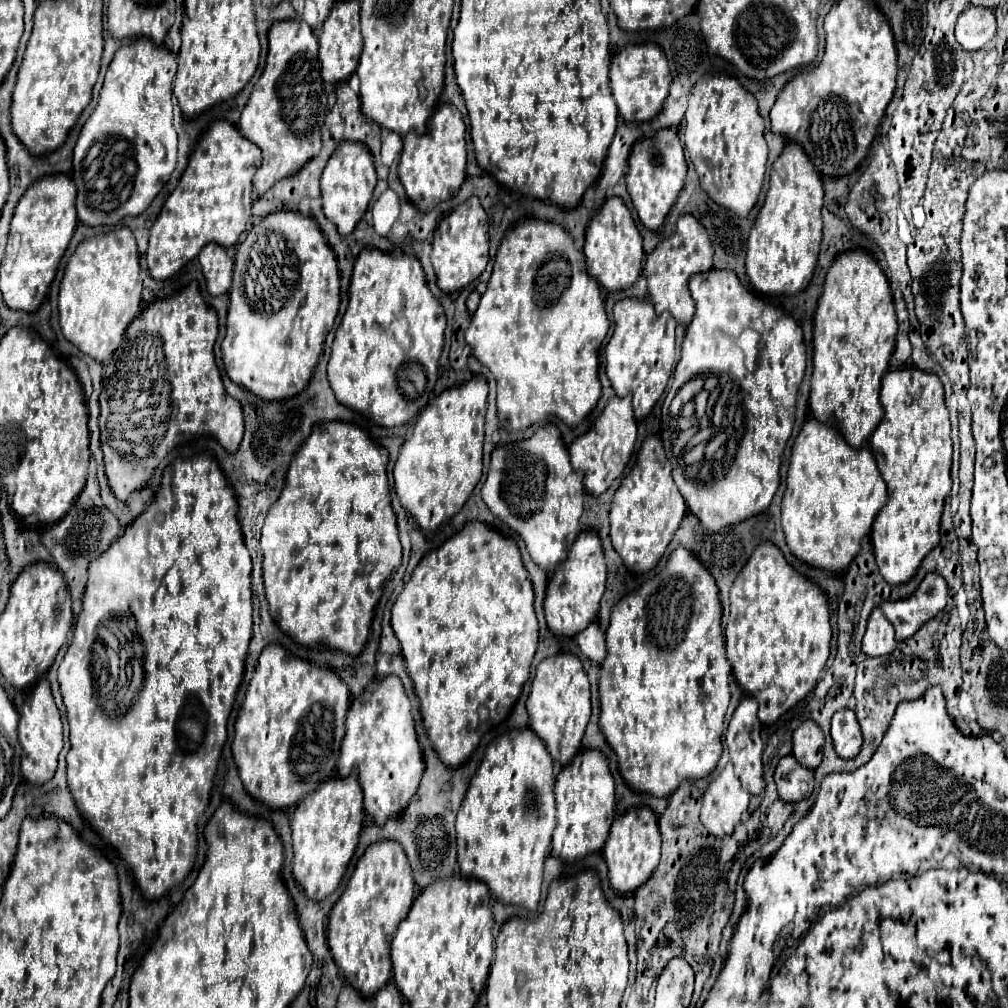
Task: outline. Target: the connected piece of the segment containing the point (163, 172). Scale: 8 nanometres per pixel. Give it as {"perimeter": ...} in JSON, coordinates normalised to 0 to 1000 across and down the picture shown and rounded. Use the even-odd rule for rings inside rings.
{"perimeter":[[[138,37],[130,45],[122,45],[104,74],[98,102],[86,122],[82,124],[74,154],[72,180],[76,186],[76,213],[84,223],[114,223],[128,213],[140,213],[154,193],[168,180],[176,164],[176,132],[172,128],[172,76],[176,70],[176,53]]]}

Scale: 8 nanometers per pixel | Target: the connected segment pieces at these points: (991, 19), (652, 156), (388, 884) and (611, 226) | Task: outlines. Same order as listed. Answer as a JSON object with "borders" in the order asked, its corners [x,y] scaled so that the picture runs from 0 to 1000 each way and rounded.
{"borders":[[[[959,7],[947,27],[947,37],[957,51],[975,49],[987,37],[987,15],[983,9]]],[[[658,128],[650,136],[638,138],[628,144],[624,156],[624,172],[620,180],[622,180],[622,189],[626,193],[626,199],[634,211],[634,217],[642,227],[652,229],[658,223],[660,213],[664,211],[666,203],[672,197],[674,188],[678,186],[680,172],[682,172],[682,162],[670,128]]],[[[376,834],[364,840],[356,852],[342,886],[330,898],[324,934],[336,963],[358,987],[374,985],[388,971],[386,938],[394,918],[404,910],[410,896],[410,866],[396,834]]],[[[604,195],[596,203],[596,207],[586,215],[580,231],[578,251],[582,255],[582,271],[590,275],[592,281],[602,289],[620,287],[628,283],[630,277],[636,273],[636,263],[640,255],[636,233],[616,195]]]]}

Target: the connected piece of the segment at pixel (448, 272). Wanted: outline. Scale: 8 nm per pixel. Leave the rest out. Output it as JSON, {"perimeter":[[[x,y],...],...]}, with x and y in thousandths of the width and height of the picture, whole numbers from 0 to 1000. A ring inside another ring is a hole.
{"perimeter":[[[465,195],[457,207],[447,209],[438,217],[430,233],[428,261],[432,265],[434,283],[439,291],[451,291],[459,287],[463,281],[467,281],[481,269],[481,263],[485,259],[483,225],[483,211],[473,195]]]}

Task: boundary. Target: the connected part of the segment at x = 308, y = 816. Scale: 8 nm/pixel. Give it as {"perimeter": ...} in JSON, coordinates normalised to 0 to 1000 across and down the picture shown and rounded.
{"perimeter":[[[354,769],[332,771],[322,775],[311,789],[305,789],[289,807],[291,822],[291,870],[311,894],[320,894],[328,888],[354,840],[356,824],[360,822],[360,785]]]}

